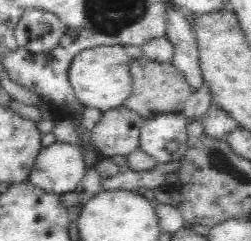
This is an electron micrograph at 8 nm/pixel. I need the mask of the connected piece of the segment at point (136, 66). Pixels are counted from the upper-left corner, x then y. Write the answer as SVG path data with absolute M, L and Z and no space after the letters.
M144 57L131 60L129 63L132 93L124 100L123 106L137 113L145 120L160 113L180 113L188 101L192 86L186 81L183 73L172 63L148 61Z

